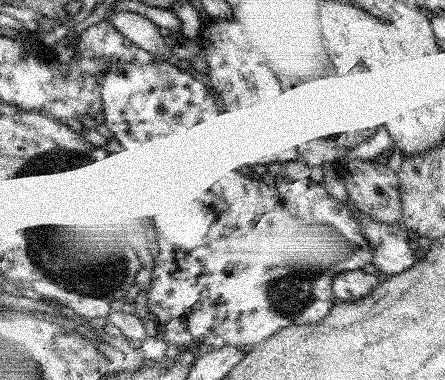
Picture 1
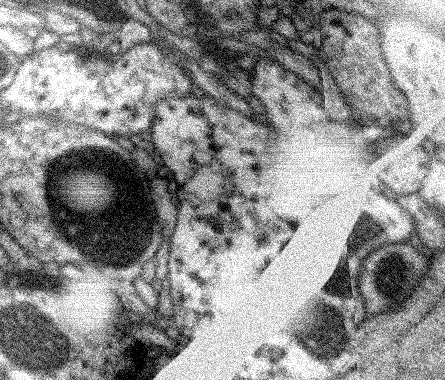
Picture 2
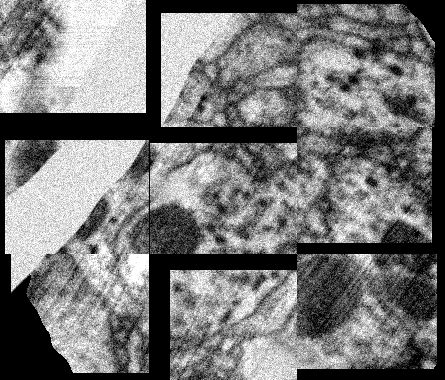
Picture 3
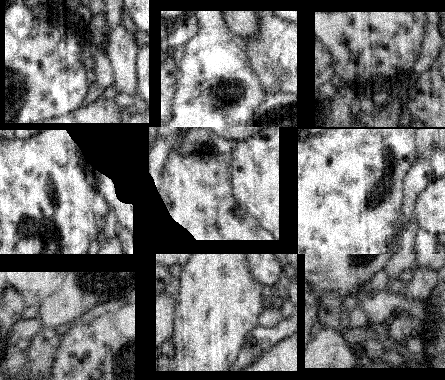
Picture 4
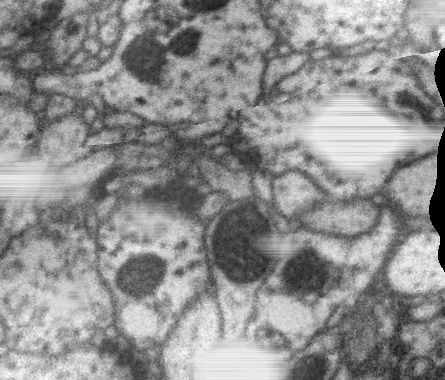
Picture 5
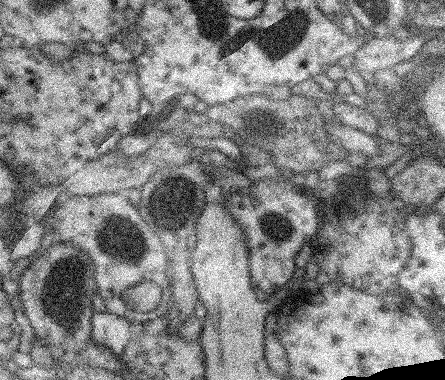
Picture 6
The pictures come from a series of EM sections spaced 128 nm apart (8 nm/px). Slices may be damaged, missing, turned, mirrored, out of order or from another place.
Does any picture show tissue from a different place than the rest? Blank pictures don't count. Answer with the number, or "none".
none

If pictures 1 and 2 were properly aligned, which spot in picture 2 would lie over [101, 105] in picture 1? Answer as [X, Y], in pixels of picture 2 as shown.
[139, 115]

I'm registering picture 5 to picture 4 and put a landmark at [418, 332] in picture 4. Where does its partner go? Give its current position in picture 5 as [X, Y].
[44, 37]

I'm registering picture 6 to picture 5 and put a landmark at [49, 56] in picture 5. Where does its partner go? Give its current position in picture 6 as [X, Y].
[387, 9]

